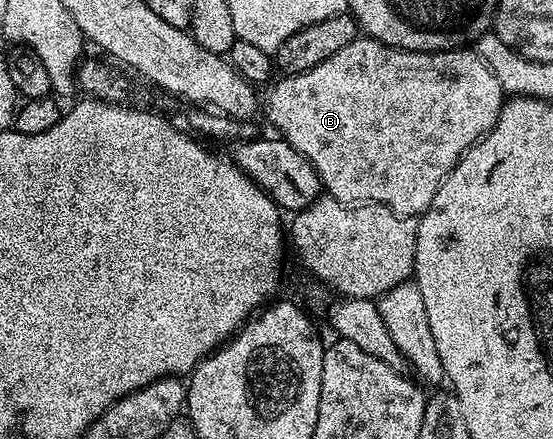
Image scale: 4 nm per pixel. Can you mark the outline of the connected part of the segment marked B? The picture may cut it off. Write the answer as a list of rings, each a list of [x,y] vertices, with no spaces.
[[[358,35],[353,41],[346,43],[346,47],[342,47],[342,51],[330,55],[330,59],[322,59],[322,63],[318,63],[318,67],[310,67],[301,73],[290,73],[279,79],[273,80],[263,90],[262,113],[268,116],[269,123],[277,129],[275,132],[310,161],[314,171],[320,177],[323,192],[348,206],[359,205],[361,202],[384,204],[390,211],[394,211],[400,216],[415,218],[419,218],[432,206],[434,195],[438,195],[446,175],[460,162],[461,157],[471,145],[475,145],[480,138],[486,136],[496,126],[496,121],[500,118],[500,111],[506,100],[504,88],[498,83],[494,71],[490,71],[487,63],[476,54],[475,48],[461,47],[437,53],[419,53],[418,51],[395,49],[386,43],[375,41],[367,35]]]

